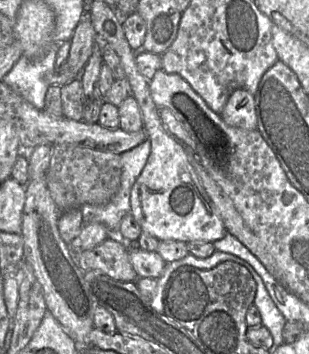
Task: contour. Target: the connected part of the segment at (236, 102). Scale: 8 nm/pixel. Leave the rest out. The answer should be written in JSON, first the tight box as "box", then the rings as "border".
{"box":[220,89,257,130],"border":[[[243,89],[235,90],[223,107],[220,117],[229,126],[256,130],[257,115],[254,95]]]}

